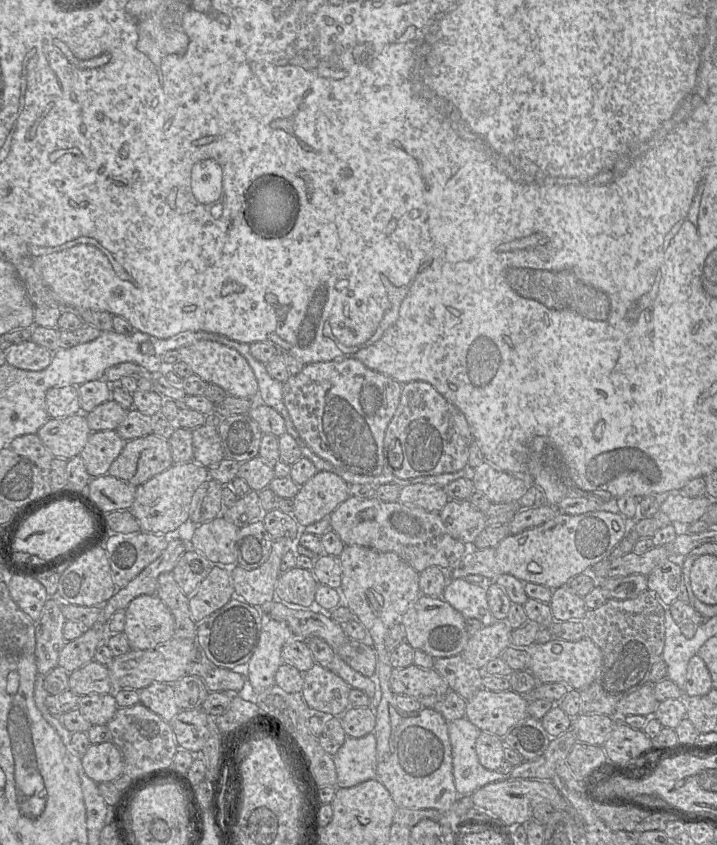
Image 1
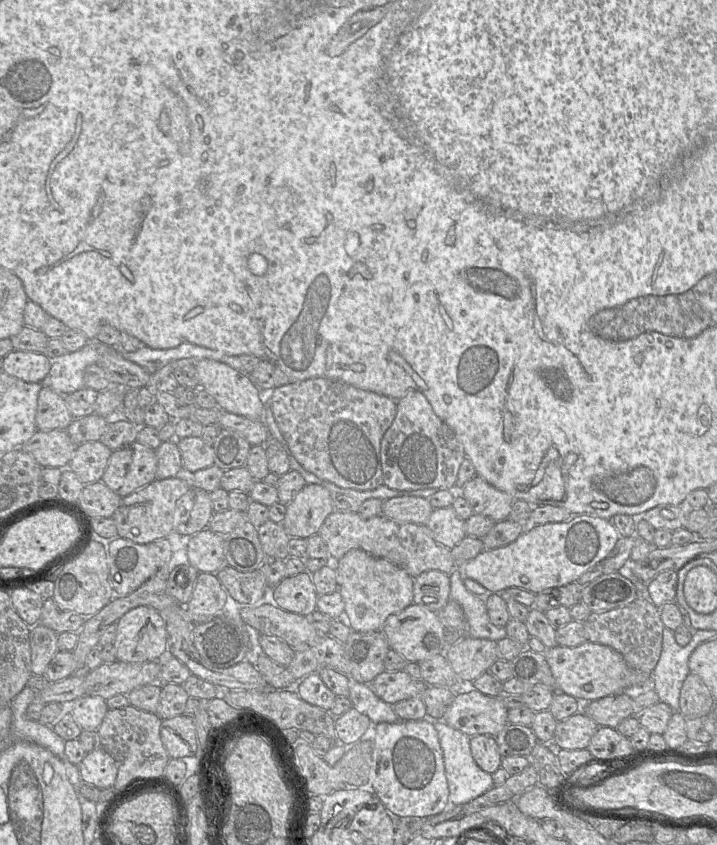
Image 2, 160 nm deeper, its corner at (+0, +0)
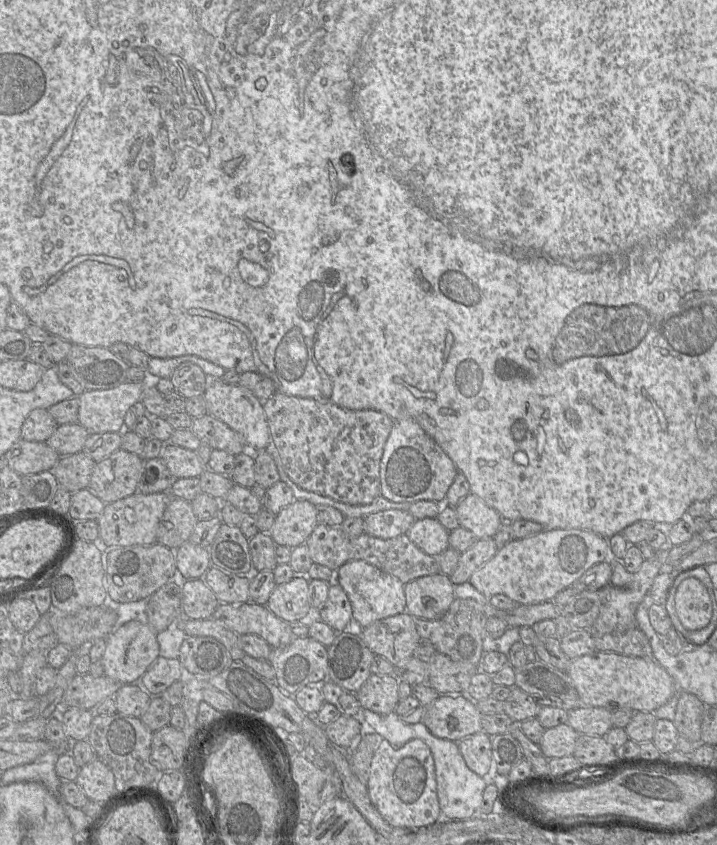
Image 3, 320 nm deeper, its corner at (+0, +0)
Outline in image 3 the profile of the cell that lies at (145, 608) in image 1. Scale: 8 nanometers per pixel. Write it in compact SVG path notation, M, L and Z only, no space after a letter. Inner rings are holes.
M137 620L121 625L106 637L107 646L102 656L104 675L121 683L138 683L149 667L159 657L157 634L148 624Z

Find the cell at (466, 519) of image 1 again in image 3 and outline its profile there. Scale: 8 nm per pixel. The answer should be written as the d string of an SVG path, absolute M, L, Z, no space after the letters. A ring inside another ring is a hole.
M437 518L415 520L406 534L418 548L434 557L449 548L450 532Z

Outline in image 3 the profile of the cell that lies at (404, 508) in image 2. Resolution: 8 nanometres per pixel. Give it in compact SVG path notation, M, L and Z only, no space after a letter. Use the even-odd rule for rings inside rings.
M389 509L364 518L364 532L376 538L389 539L406 534L415 518L407 511Z

